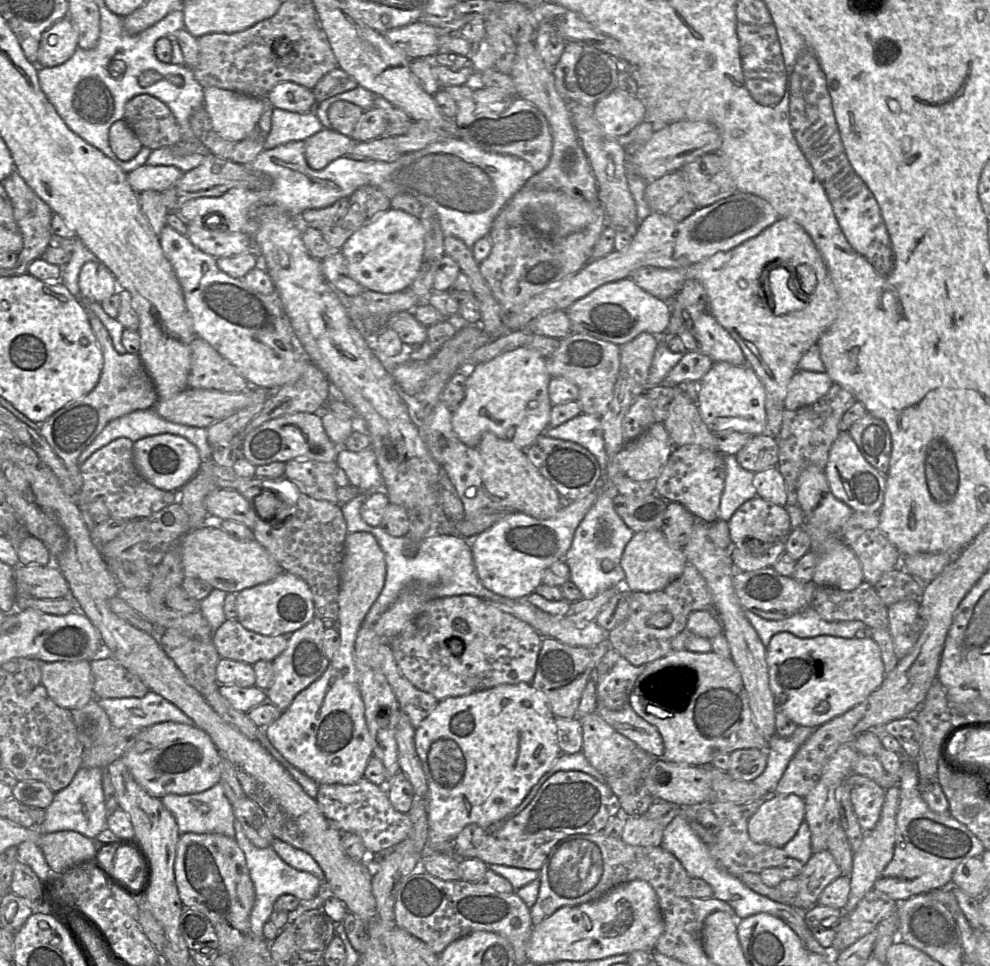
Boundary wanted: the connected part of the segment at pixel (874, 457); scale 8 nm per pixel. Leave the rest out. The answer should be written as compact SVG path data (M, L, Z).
M867 413L847 431L866 461L886 477L891 457L891 434L886 424Z

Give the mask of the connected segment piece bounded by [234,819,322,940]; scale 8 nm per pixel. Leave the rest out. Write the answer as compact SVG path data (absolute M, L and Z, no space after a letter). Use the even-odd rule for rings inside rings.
M237 819L234 822L234 830L235 840L245 855L246 865L255 888L255 902L250 914L251 931L255 937L266 940L263 935L263 926L269 921L277 898L284 894L291 894L300 901L310 900L317 894L322 881L309 872L300 871L288 865L279 857L272 846L266 848L254 846L246 837Z

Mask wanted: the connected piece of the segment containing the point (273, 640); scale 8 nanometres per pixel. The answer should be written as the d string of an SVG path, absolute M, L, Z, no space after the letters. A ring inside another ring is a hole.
M228 620L213 632L212 641L221 658L255 664L260 660L273 661L287 647L289 635L266 636L243 627L237 620Z

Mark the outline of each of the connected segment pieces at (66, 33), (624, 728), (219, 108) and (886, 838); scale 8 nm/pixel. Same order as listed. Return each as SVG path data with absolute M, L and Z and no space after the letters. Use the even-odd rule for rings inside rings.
M65 17L42 35L37 67L54 67L69 60L78 48L78 31L70 17Z
M597 703L596 712L615 731L639 745L653 757L664 754L663 738L657 727L641 718L628 704L622 710L614 711Z
M217 87L204 89L203 106L207 111L214 131L229 141L240 141L258 128L258 121L267 106L266 99Z
M896 785L886 790L879 821L873 830L865 832L861 847L854 853L853 867L849 875L851 891L848 902L844 908L844 913L852 911L860 900L874 888L874 883L892 860L895 849L896 820L899 805L900 790Z

